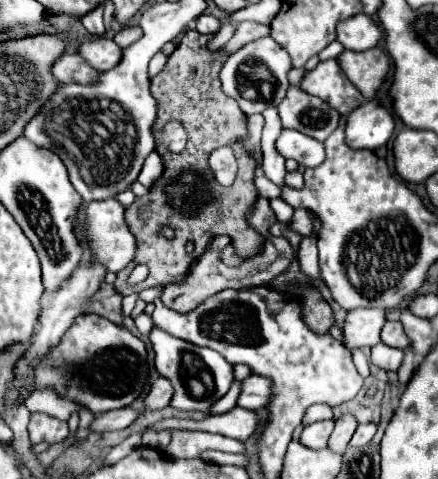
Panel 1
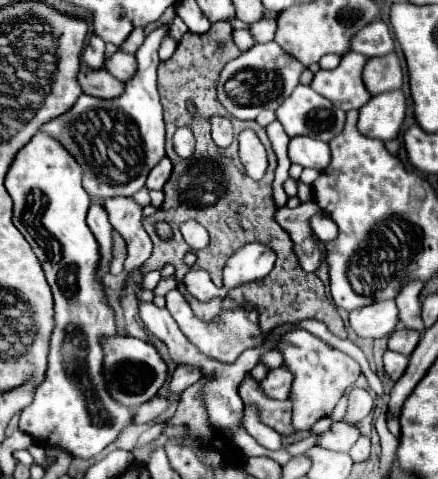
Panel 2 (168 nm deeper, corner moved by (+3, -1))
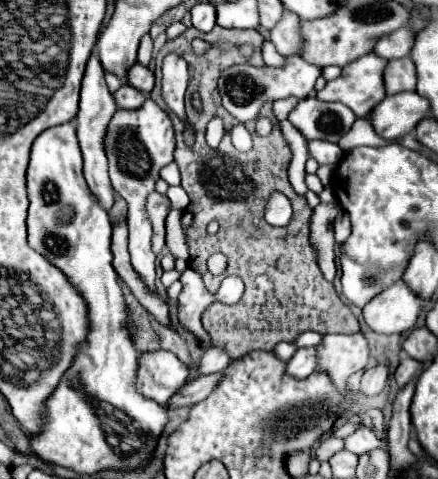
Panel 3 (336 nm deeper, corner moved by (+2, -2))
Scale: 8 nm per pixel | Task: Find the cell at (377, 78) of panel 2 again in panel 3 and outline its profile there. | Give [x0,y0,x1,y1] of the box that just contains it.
[385,58,417,94]

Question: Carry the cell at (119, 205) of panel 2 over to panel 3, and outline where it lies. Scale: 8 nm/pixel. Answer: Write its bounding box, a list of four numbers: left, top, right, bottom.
[147,192,171,254]

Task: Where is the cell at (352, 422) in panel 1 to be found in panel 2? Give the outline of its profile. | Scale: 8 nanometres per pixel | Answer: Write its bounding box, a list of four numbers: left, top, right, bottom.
[344,387,374,425]

